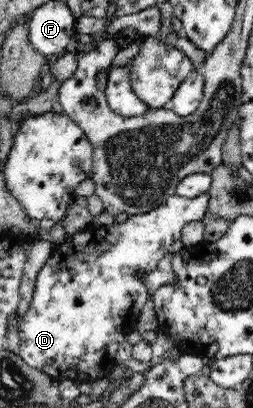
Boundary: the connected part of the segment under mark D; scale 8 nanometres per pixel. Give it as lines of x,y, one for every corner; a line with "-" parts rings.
208,192
202,194
202,196
198,196
198,198
184,198
178,194
174,194
146,214
129,215
123,222
117,223
114,221
110,225
88,224
76,229
74,233
67,233
62,242
54,244
53,250
46,259
46,262
43,262
43,265
39,268
32,302
26,315
21,319
18,329
18,337
20,338
19,358
28,366
42,371
59,383
64,380
72,380
72,382
81,385
82,383
92,383
107,378
117,364
116,354
120,346
127,341
129,334
136,328
135,325
137,324
141,310
143,310
144,305
150,297
148,288
144,285
142,277
148,271
156,270
156,266
158,266
160,260
166,256
164,250
170,250
170,246
180,238
181,230
186,224
202,219
204,212
206,212
208,200
210,200

